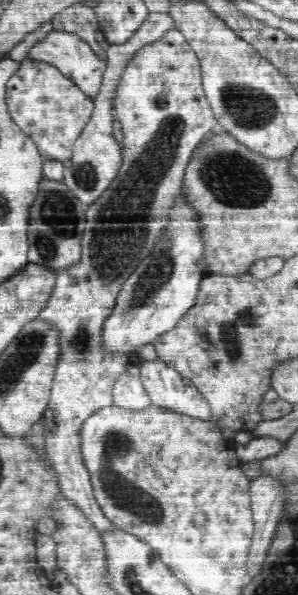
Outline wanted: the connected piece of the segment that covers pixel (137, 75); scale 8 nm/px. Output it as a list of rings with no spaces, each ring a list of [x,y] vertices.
[[[170,27],[160,39],[145,45],[134,55],[122,75],[113,102],[113,114],[120,123],[124,136],[121,167],[117,178],[106,189],[105,194],[93,206],[88,206],[87,227],[82,237],[82,261],[64,273],[55,274],[52,291],[36,319],[55,333],[59,351],[54,364],[50,399],[40,421],[46,444],[45,454],[56,474],[61,491],[88,514],[88,518],[101,532],[116,531],[117,527],[106,517],[94,498],[91,479],[84,468],[79,450],[78,432],[82,422],[90,414],[99,407],[113,403],[112,386],[130,365],[128,354],[124,350],[112,350],[110,346],[106,346],[106,323],[116,307],[122,284],[149,254],[162,227],[166,225],[164,215],[171,207],[174,192],[182,183],[195,150],[216,123],[204,90],[200,58],[184,39],[184,34],[175,27]]]

